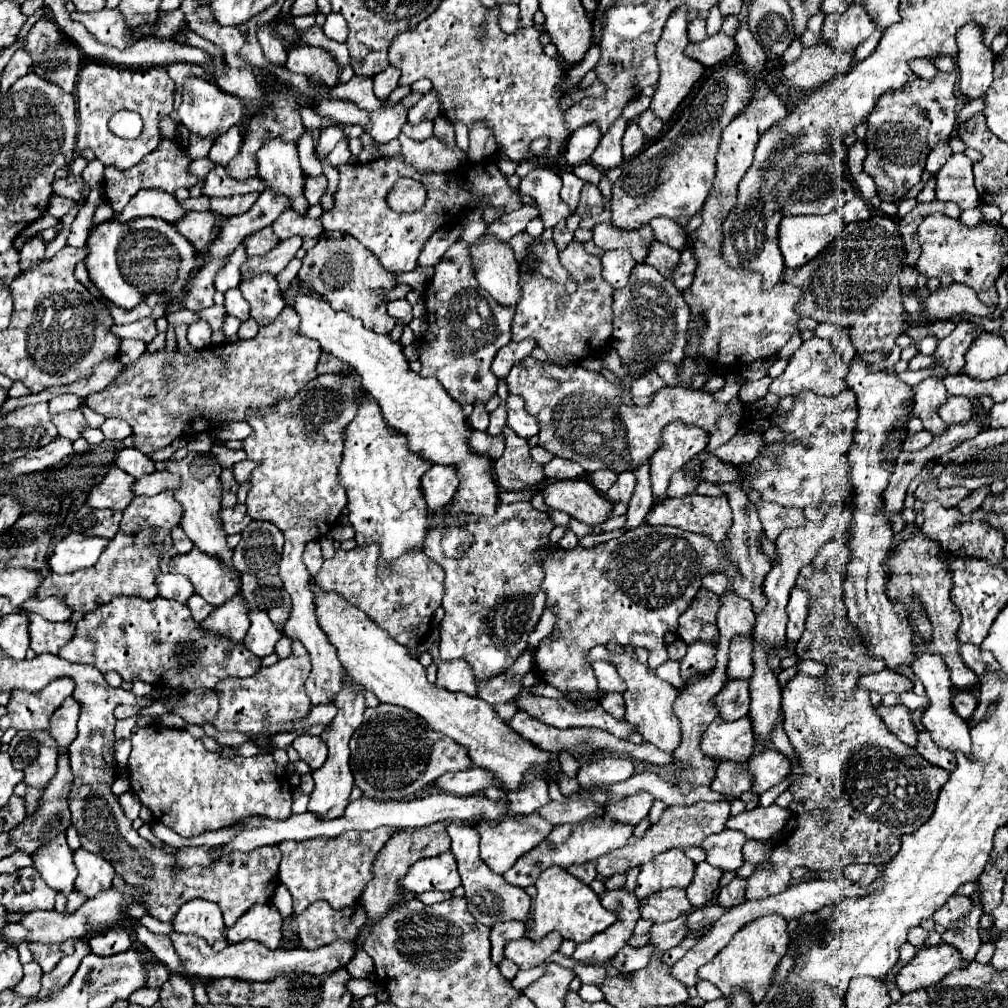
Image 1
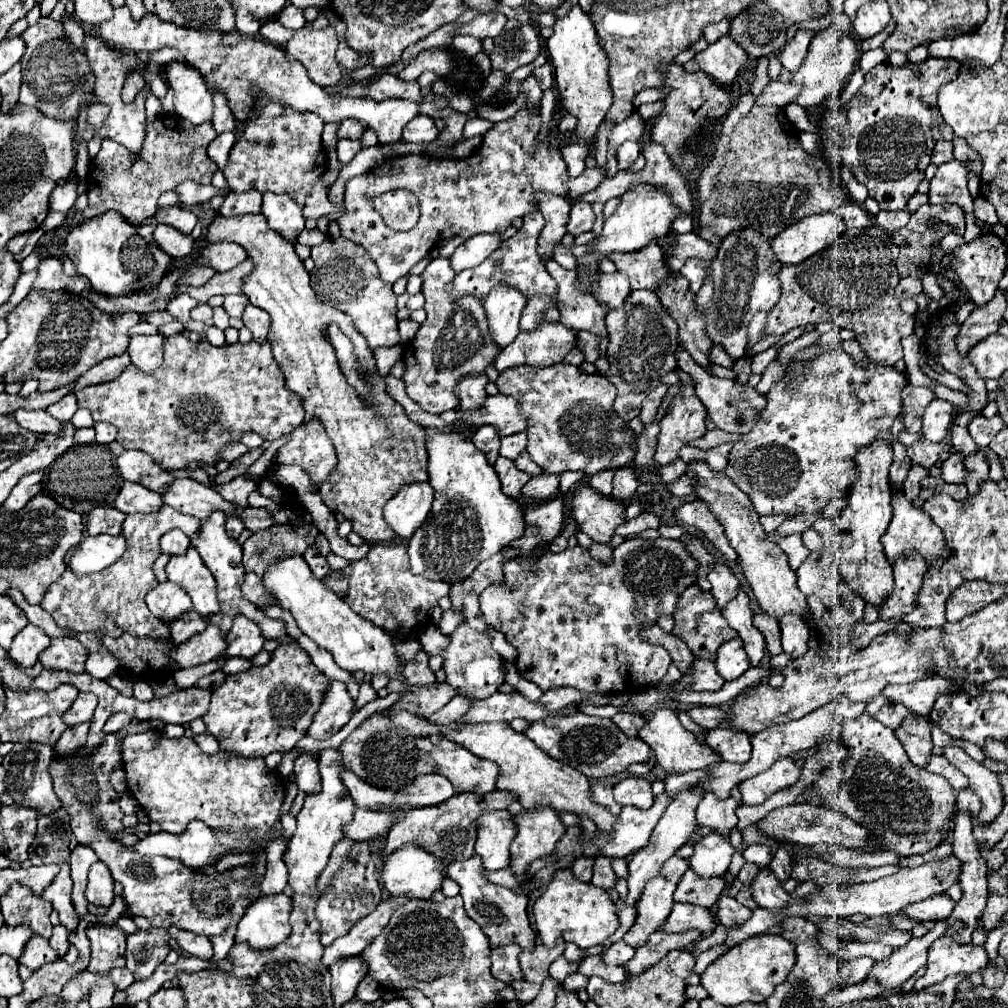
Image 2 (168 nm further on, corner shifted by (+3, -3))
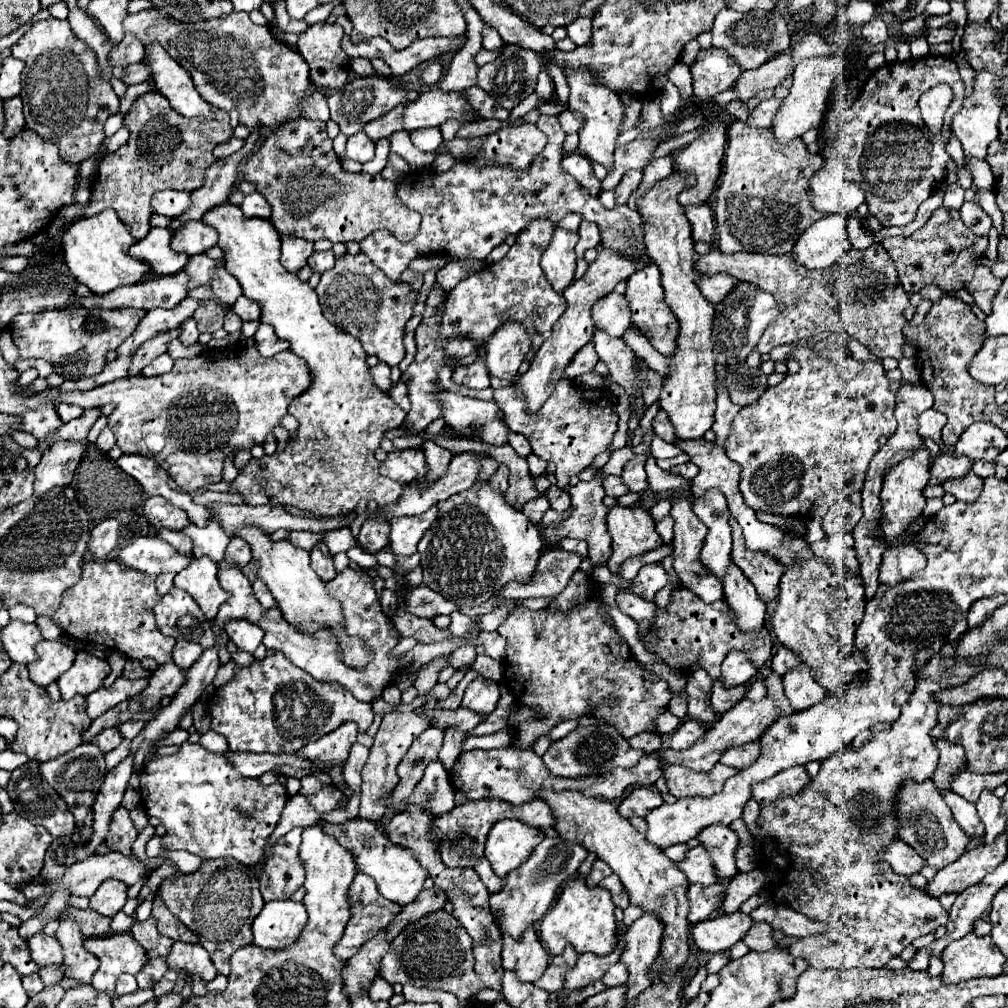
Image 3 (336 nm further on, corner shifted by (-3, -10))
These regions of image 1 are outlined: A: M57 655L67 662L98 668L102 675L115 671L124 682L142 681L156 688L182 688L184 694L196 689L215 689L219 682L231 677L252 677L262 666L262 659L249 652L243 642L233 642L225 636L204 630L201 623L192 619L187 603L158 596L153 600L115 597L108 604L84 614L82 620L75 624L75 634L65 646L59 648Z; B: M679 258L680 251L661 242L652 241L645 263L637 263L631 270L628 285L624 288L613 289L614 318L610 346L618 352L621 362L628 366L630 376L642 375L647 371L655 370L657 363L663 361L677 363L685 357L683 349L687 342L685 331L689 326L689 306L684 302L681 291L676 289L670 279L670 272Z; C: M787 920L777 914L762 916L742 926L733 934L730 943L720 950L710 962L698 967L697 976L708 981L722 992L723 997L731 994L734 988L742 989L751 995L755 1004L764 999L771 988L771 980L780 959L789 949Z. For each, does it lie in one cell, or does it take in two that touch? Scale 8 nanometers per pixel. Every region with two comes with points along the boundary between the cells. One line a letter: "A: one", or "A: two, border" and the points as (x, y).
A: one
B: two, border (644, 263), (648, 263), (662, 275), (669, 278)
C: one

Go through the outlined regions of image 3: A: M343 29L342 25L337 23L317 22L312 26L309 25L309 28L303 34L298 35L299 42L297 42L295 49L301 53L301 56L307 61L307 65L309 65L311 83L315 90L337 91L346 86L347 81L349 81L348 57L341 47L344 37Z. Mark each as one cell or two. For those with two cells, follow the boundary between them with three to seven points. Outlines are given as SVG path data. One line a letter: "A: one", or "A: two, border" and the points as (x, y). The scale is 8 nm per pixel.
A: one

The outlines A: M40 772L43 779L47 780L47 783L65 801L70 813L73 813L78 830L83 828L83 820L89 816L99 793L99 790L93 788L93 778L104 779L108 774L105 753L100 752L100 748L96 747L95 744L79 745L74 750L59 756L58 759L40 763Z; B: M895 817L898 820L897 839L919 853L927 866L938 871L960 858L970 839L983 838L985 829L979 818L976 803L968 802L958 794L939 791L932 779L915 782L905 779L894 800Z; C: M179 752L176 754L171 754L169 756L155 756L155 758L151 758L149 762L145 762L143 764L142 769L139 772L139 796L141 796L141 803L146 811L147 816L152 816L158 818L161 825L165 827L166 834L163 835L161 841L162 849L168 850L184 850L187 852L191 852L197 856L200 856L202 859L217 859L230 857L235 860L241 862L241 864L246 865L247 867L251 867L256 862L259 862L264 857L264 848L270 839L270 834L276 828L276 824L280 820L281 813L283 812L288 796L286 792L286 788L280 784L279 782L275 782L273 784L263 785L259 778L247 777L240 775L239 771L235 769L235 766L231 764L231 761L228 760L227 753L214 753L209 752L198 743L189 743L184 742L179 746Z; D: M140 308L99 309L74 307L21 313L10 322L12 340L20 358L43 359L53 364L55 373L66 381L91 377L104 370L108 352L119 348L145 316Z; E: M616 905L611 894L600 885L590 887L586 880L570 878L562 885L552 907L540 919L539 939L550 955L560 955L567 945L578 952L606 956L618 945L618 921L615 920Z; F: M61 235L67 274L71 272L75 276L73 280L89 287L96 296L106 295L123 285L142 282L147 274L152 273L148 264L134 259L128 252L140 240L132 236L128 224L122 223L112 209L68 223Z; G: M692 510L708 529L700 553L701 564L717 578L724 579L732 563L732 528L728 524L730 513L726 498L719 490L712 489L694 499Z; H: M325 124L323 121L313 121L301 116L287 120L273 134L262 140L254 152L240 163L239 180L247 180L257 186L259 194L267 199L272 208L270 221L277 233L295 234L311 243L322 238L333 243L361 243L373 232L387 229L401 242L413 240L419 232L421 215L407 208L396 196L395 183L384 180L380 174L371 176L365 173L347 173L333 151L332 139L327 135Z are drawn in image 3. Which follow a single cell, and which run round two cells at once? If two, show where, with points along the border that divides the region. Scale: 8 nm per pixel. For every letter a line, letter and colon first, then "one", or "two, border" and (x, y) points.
A: one
B: two, border (942, 791), (942, 800), (950, 809), (952, 817), (970, 838)
C: one
D: one
E: one
F: one
G: one
H: one

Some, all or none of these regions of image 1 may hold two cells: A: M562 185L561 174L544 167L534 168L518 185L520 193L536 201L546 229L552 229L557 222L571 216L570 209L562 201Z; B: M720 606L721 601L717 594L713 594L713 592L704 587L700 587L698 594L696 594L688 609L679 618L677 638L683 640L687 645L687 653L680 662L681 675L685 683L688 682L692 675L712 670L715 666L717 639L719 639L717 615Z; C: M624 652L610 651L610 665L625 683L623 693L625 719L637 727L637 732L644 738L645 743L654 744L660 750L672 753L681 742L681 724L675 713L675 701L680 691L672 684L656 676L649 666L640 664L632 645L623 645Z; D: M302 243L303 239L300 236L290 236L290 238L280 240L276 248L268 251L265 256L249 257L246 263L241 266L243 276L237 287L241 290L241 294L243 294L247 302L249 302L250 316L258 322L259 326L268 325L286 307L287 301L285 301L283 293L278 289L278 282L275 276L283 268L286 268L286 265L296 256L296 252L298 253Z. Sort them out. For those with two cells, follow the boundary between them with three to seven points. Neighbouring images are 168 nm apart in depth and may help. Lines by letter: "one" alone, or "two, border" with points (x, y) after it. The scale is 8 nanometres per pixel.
A: one
B: two, border (686, 644), (694, 640), (700, 640), (711, 643), (715, 647)
C: one
D: two, border (242, 274), (250, 269), (256, 272), (268, 272), (274, 276)

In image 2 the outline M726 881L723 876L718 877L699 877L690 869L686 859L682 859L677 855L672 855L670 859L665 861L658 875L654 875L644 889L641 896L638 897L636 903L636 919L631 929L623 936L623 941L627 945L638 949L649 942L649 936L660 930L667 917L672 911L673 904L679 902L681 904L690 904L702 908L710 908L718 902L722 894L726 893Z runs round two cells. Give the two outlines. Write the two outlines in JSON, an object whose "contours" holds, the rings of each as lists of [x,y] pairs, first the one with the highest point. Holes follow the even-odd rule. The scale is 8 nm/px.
{"contours":[[[[672,855],[670,859],[665,861],[658,875],[654,875],[654,877],[647,881],[636,903],[636,919],[634,925],[631,926],[631,929],[627,931],[622,939],[627,945],[634,947],[635,950],[642,947],[649,942],[649,936],[652,936],[653,933],[660,930],[660,927],[667,922],[667,917],[669,917],[672,911],[673,904],[676,903],[674,901],[674,893],[677,890],[677,884],[681,882],[683,874],[689,868],[686,859]]],[[[693,869],[686,871],[677,884],[674,901],[702,908],[710,908],[726,893],[726,881],[723,876],[699,877]]]]}

